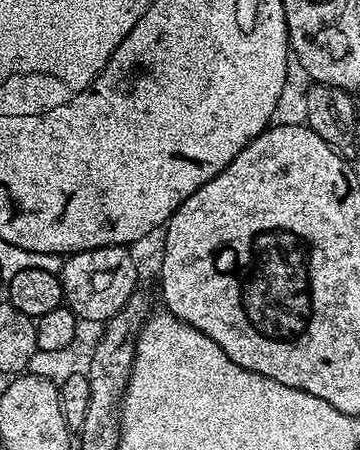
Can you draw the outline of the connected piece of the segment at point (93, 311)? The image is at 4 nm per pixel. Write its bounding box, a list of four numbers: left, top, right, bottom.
[60,247,138,325]

